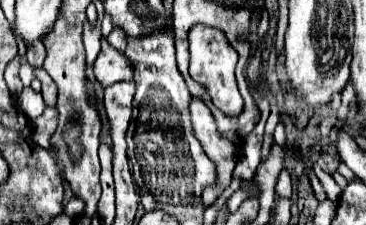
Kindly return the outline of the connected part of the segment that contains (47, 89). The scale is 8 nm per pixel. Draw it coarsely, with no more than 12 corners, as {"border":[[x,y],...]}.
{"border":[[34,67],[44,101],[56,105],[56,85],[42,67]]}

